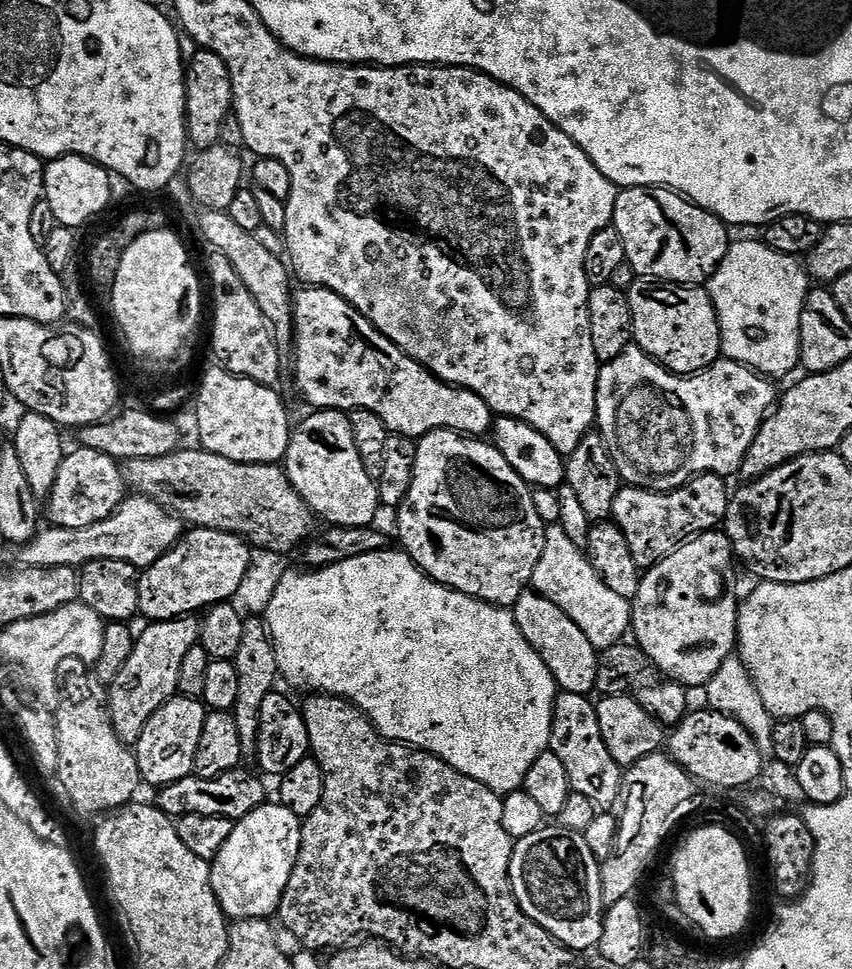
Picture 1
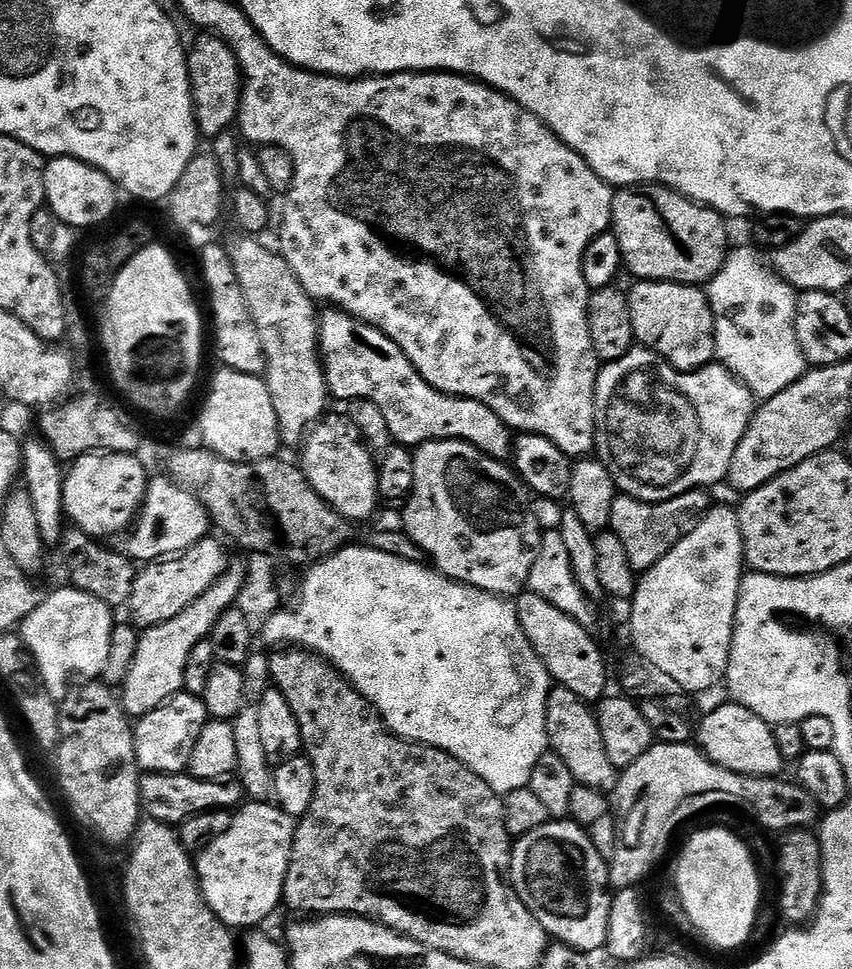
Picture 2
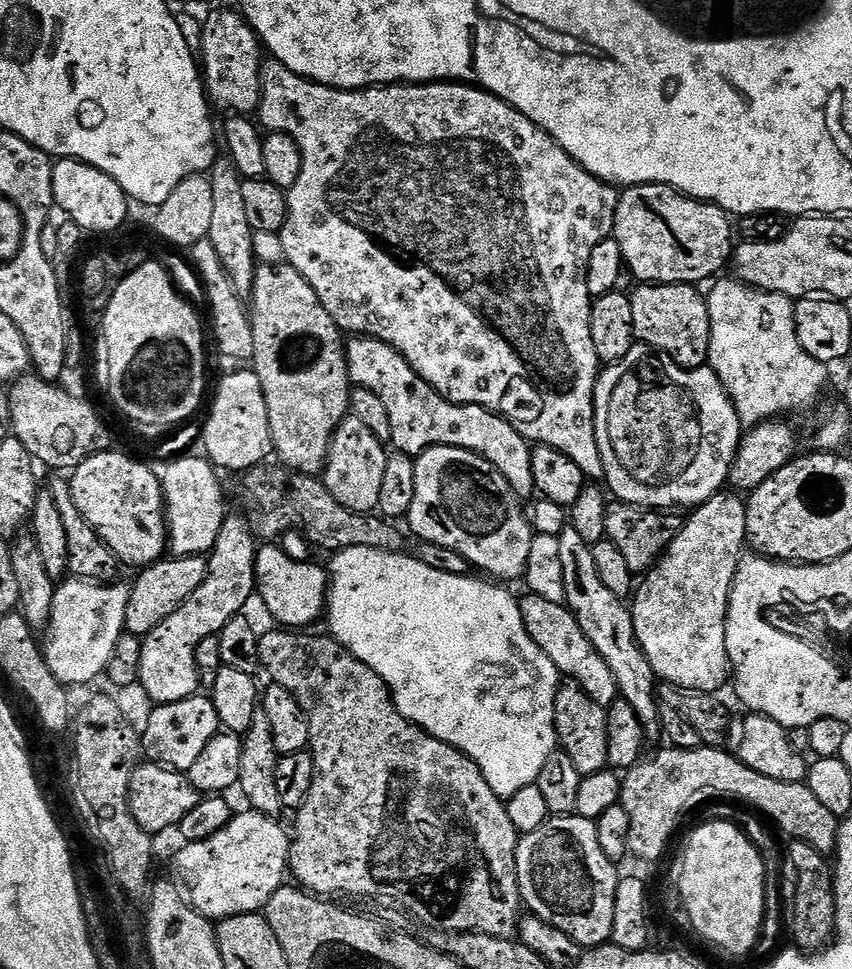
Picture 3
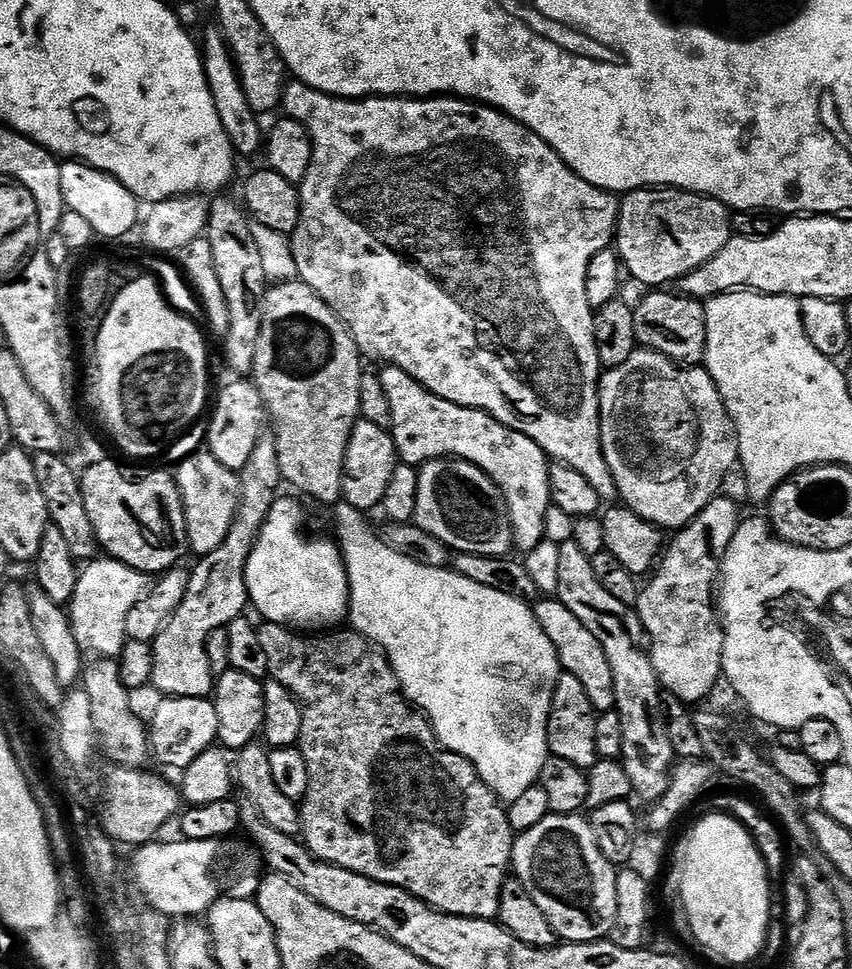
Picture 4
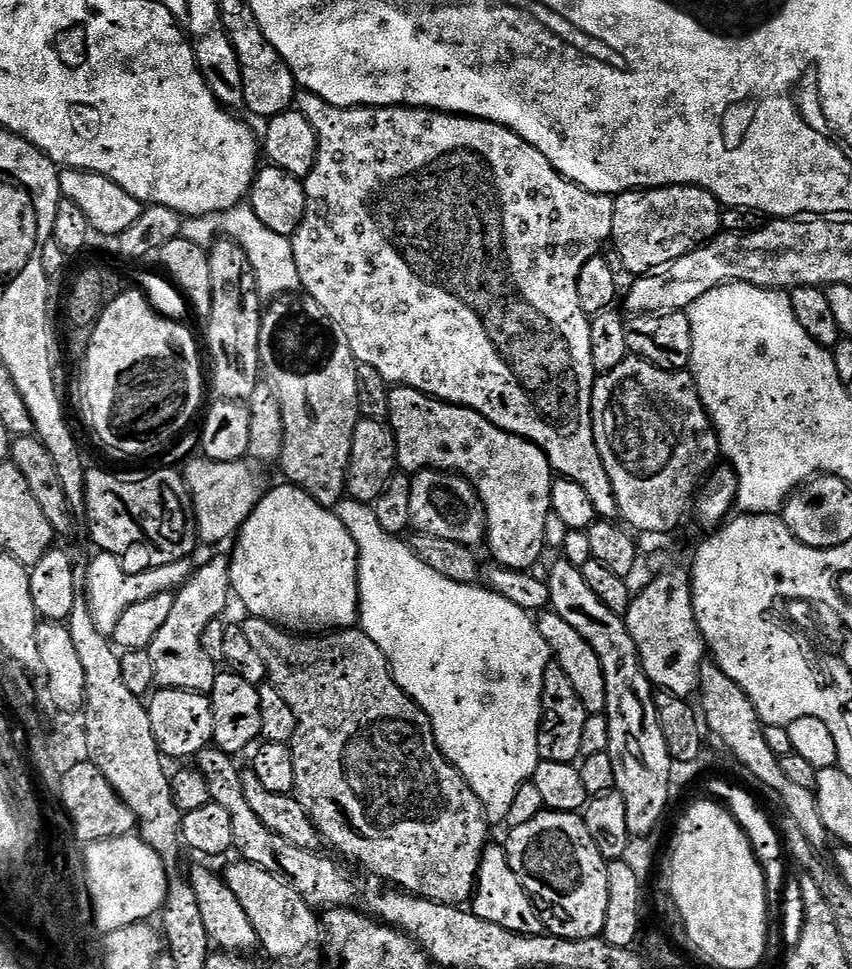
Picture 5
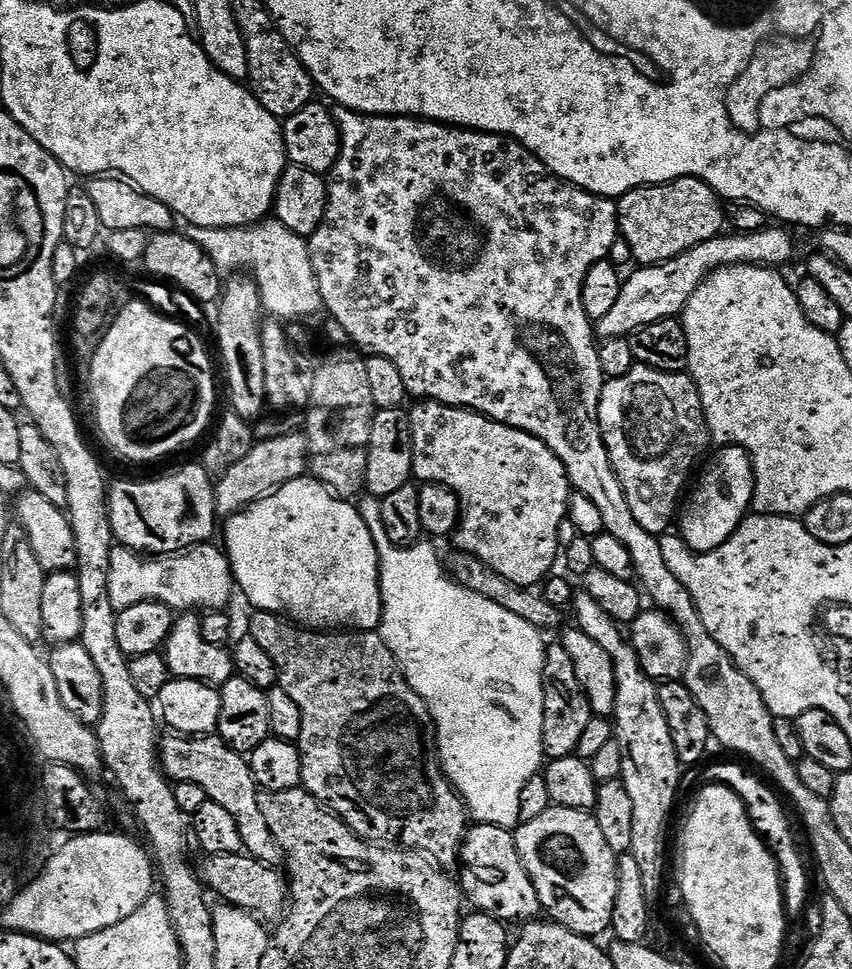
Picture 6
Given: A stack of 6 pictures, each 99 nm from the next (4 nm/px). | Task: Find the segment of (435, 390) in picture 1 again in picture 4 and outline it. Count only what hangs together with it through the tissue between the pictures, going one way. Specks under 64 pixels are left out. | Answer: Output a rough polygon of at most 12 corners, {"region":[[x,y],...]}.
{"region":[[379,369],[401,461],[465,460],[498,486],[512,543],[546,540],[550,457],[479,408]]}

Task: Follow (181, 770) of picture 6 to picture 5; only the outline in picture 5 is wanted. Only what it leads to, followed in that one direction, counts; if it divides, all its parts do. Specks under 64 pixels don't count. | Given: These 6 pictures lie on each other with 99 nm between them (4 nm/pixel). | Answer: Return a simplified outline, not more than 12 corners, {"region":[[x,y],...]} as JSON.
{"region":[[229,753],[199,771],[231,811],[241,857],[300,891],[313,909],[352,908],[364,892],[342,865],[269,830]]}

